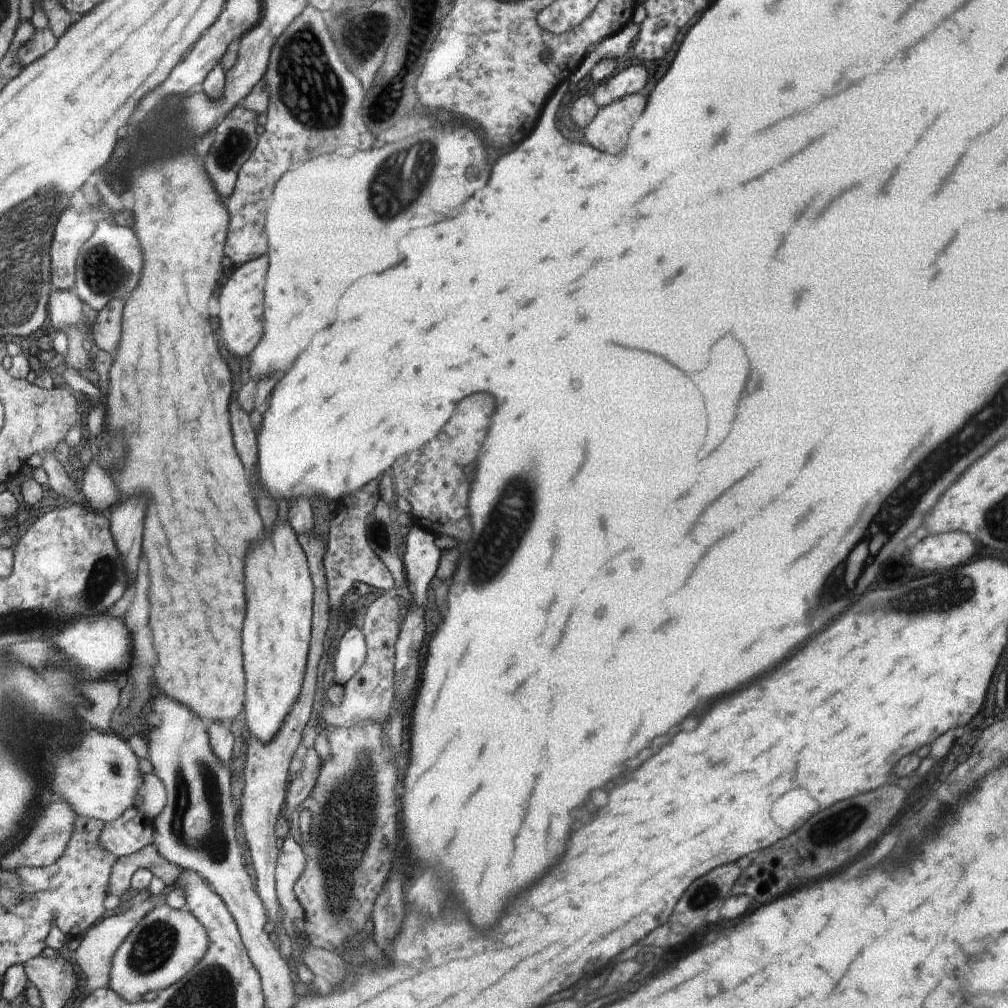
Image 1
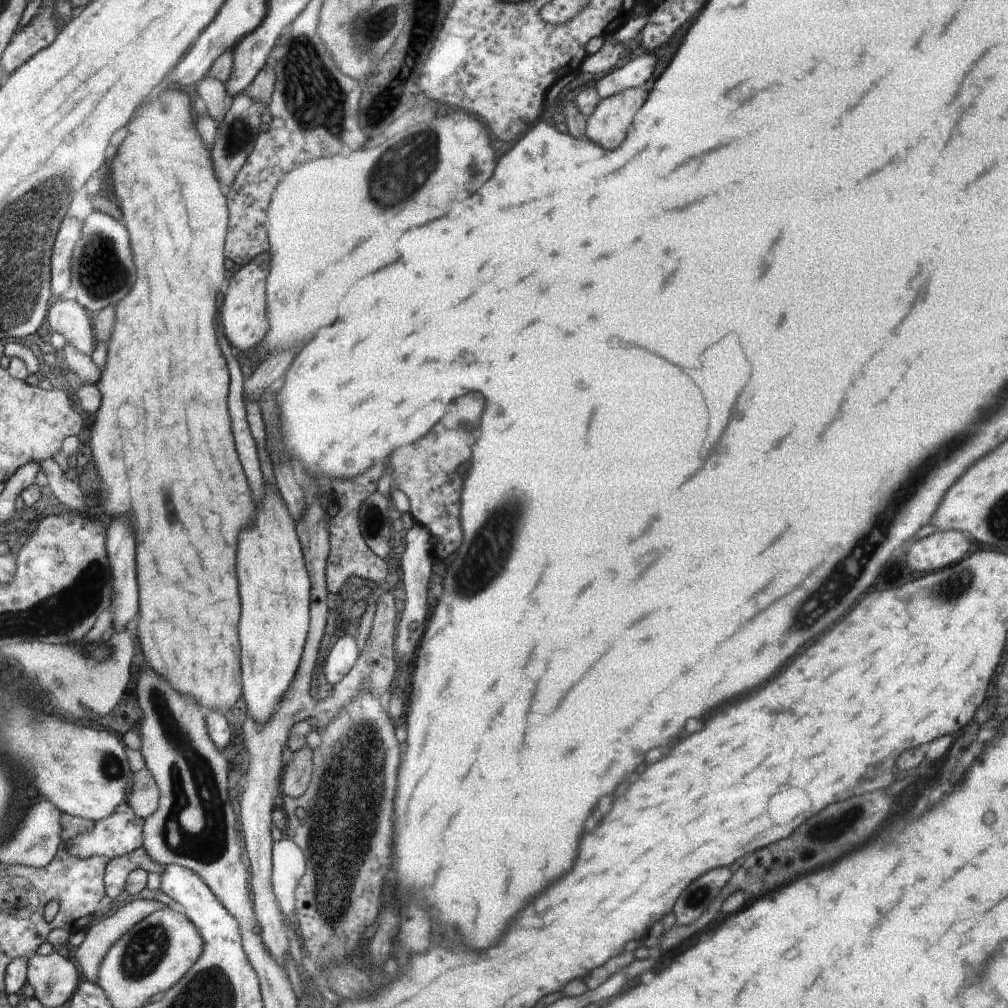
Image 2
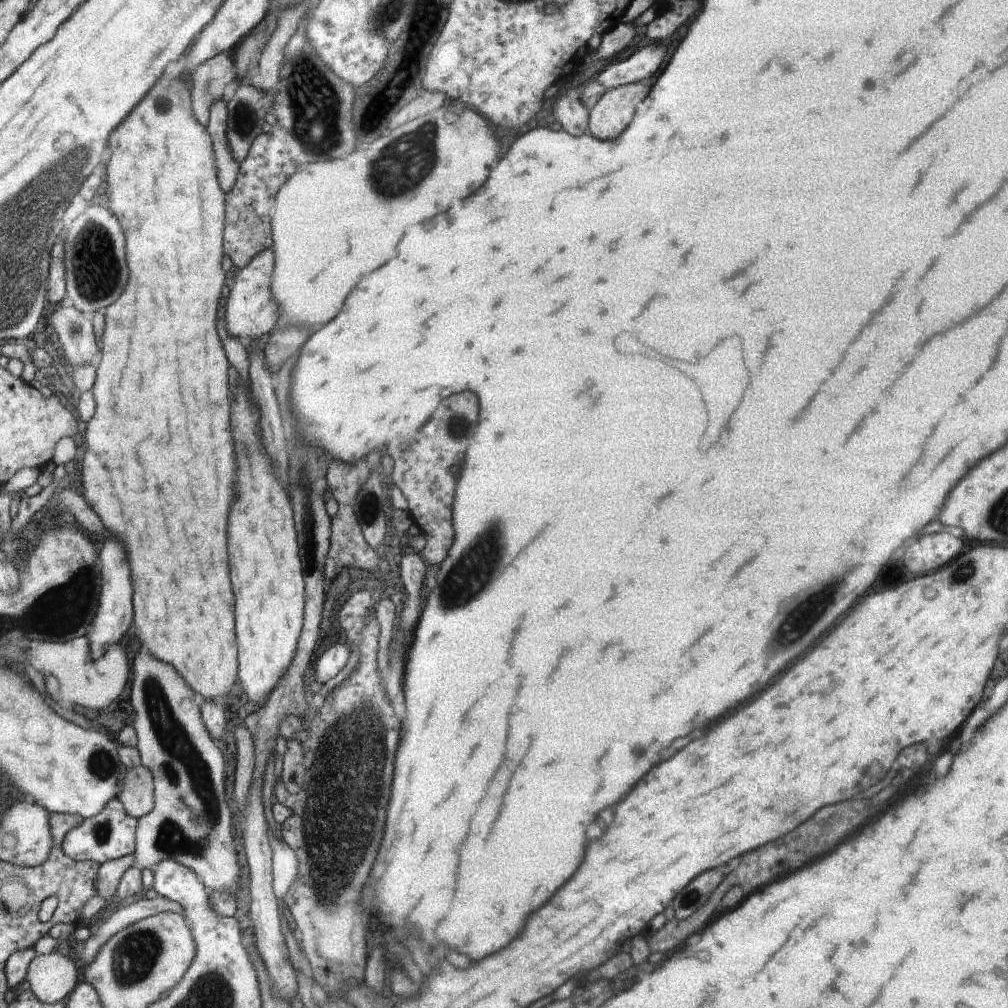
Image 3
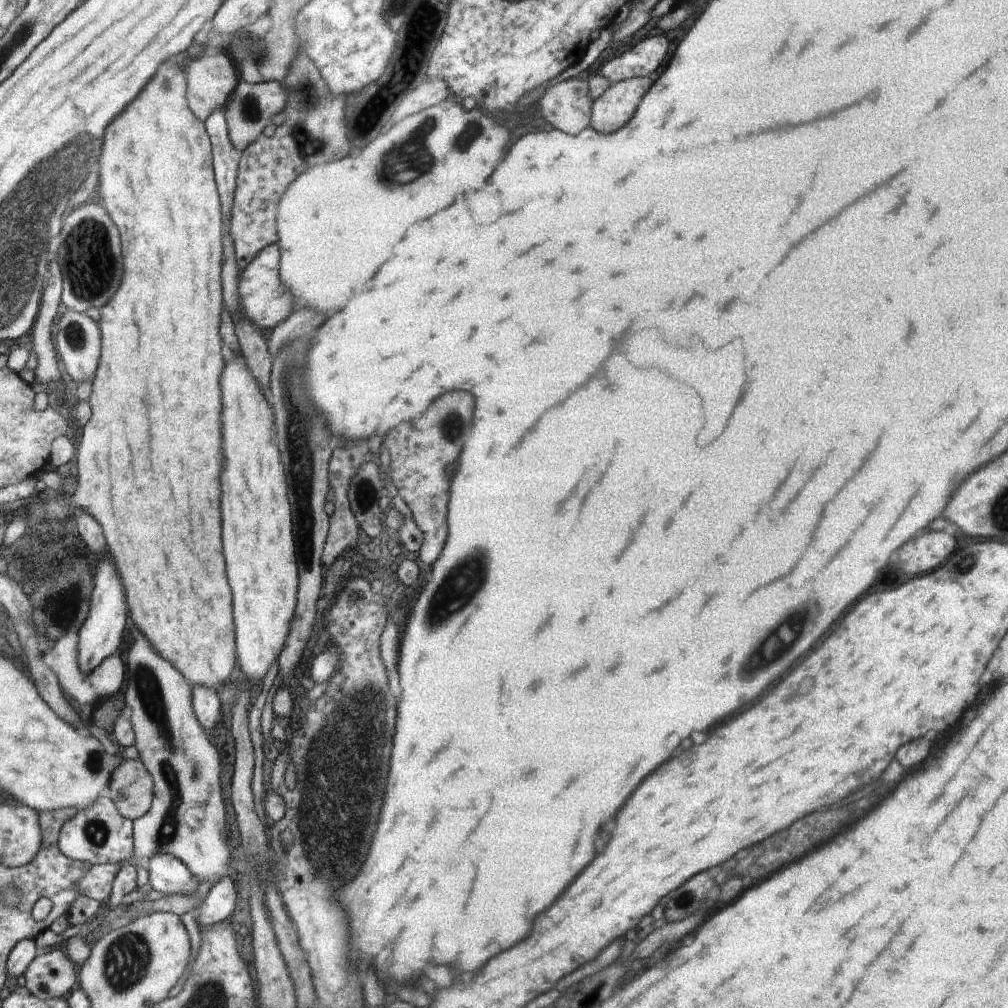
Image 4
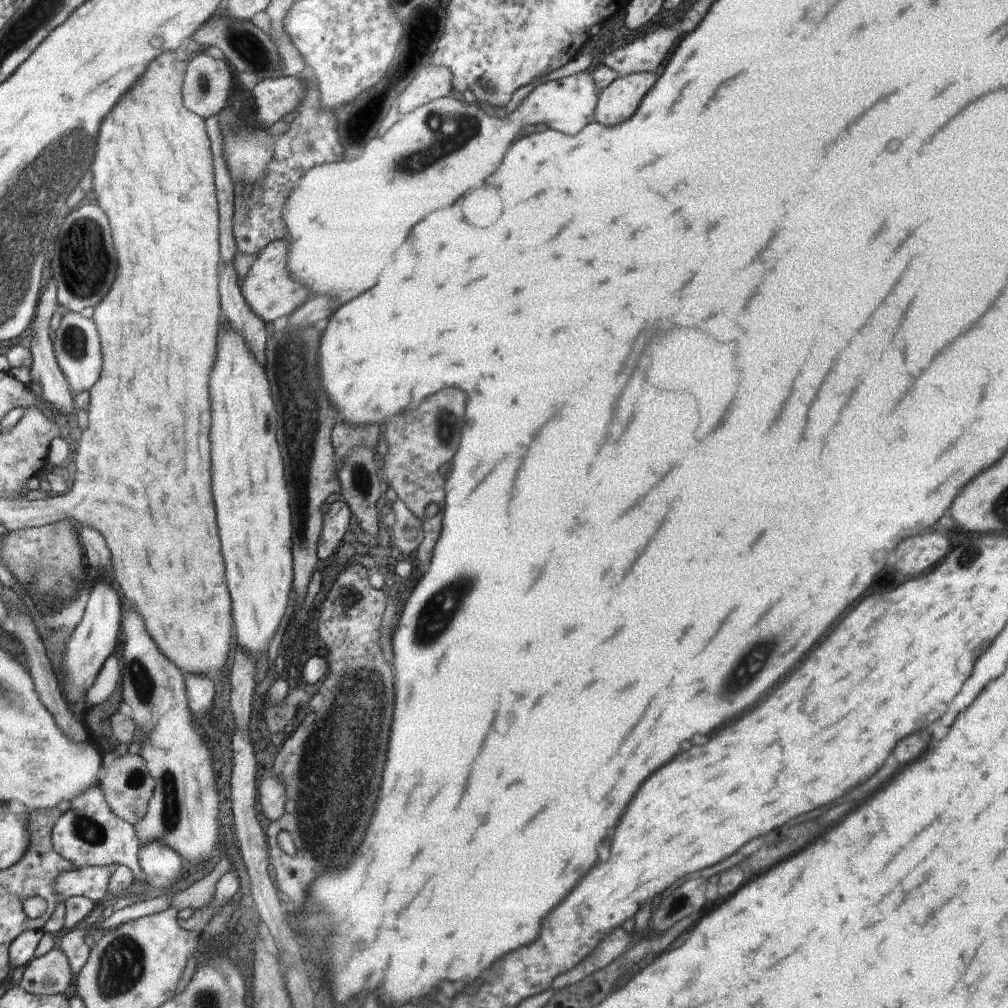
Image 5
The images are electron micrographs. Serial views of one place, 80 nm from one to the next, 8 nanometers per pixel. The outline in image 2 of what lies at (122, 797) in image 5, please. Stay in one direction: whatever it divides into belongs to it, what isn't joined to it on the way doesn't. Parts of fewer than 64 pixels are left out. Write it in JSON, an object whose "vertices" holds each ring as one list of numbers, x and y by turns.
{"vertices":[[146,767,136,771,131,796,126,802,134,810,136,816,145,820,150,818,158,810,160,798,159,785,152,773]]}

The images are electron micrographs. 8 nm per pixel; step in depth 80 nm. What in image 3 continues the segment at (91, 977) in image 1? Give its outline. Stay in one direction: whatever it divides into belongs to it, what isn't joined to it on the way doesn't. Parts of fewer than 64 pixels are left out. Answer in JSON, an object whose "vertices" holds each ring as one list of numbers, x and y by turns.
{"vertices":[[157,896,153,900,136,900,136,902,116,911,108,919,104,920,95,934,92,934,88,940,82,943,80,951,80,960,88,966,98,950,120,930,136,924,140,920,155,916,162,912,176,912,182,914,182,906,178,902,168,900,162,896]]}

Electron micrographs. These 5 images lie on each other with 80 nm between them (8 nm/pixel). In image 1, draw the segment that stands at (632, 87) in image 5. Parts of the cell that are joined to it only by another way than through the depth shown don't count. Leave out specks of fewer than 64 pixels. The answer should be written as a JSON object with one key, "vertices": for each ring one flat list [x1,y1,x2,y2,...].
{"vertices":[[635,92,599,108,596,116,583,130,584,142,602,152,618,154,626,148,628,132,640,118,646,105,647,98]]}

